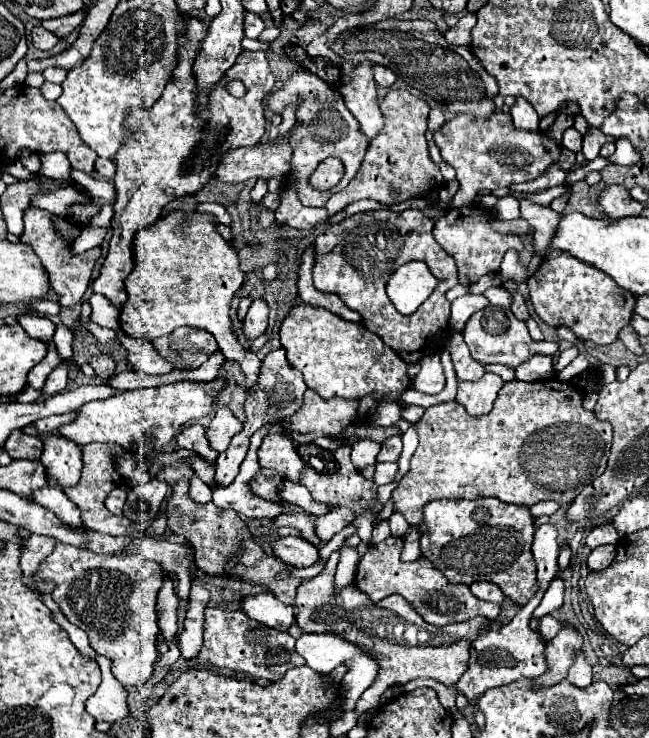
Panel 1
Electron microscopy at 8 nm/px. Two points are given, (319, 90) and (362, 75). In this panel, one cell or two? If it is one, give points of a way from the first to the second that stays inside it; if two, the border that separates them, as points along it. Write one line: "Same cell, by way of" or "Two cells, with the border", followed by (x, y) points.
Two cells, with the border (330, 85), (332, 89), (335, 89), (335, 91), (342, 95), (346, 107), (356, 117), (358, 123), (360, 123), (361, 132), (364, 133)

